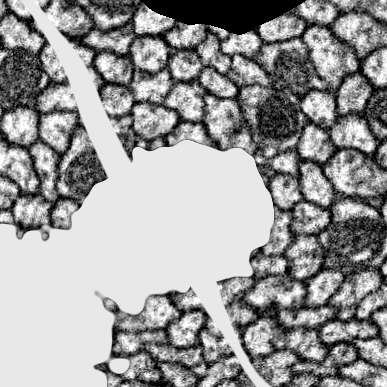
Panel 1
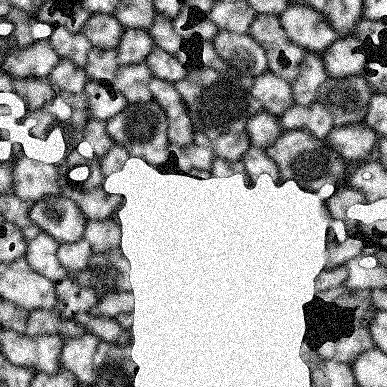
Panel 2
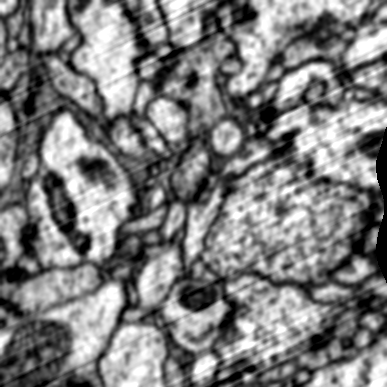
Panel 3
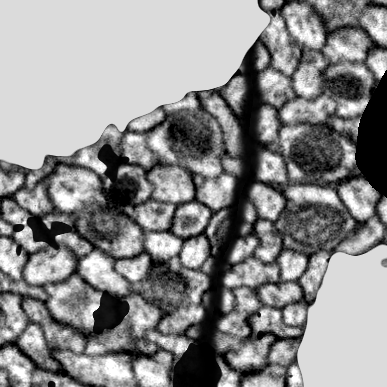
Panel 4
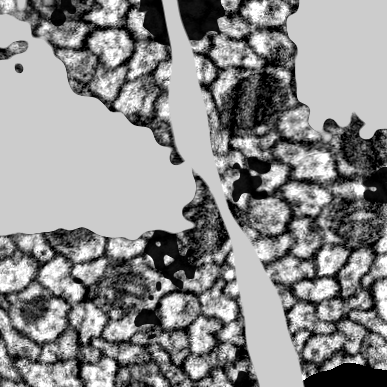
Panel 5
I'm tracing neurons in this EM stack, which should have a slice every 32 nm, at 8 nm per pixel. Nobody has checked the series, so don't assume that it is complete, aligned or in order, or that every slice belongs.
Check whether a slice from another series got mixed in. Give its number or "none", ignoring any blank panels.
3

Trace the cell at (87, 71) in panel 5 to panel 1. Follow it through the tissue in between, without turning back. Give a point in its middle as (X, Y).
(118, 71)

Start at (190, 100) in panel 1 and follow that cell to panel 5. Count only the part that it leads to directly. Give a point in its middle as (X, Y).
(137, 97)

